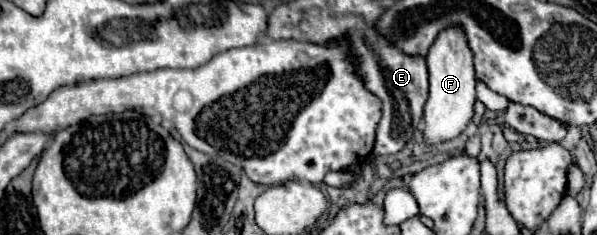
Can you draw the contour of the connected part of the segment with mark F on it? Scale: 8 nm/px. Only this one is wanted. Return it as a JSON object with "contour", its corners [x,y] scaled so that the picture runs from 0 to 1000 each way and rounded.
{"contour":[[[757,111],[734,145],[730,179],[720,196],[714,238],[717,306],[720,306],[720,417],[710,451],[710,604],[717,621],[734,621],[737,604],[760,596],[784,519],[794,502],[794,434],[797,434],[797,332],[791,281],[791,221],[784,204],[781,153],[771,111]]]}

